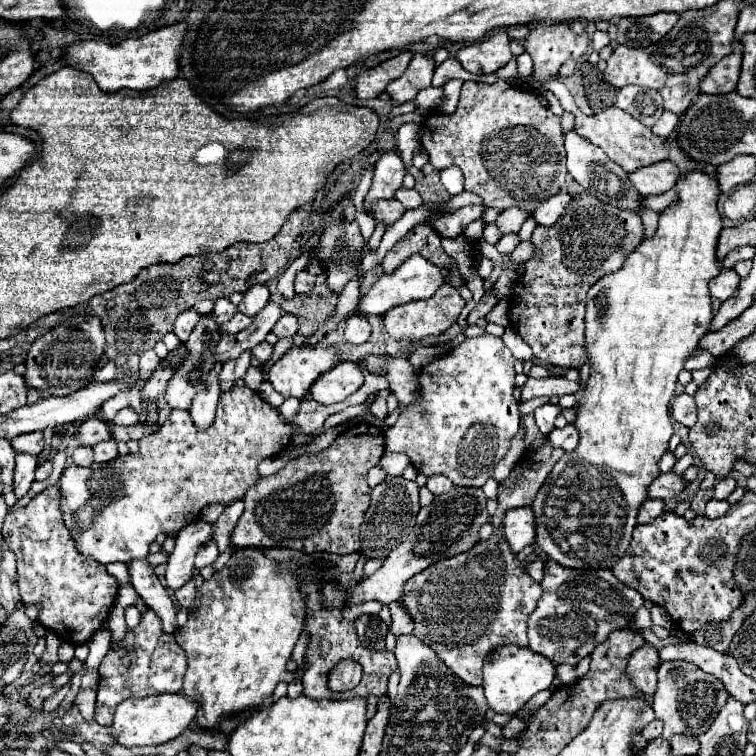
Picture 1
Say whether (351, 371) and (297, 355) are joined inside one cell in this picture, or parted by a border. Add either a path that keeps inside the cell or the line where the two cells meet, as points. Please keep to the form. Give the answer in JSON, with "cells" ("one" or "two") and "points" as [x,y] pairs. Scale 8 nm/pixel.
{"cells":"two","points":[[308,398],[308,390],[315,382],[315,379],[318,379],[320,374],[326,373],[334,368],[334,366],[337,366],[345,357]]}

